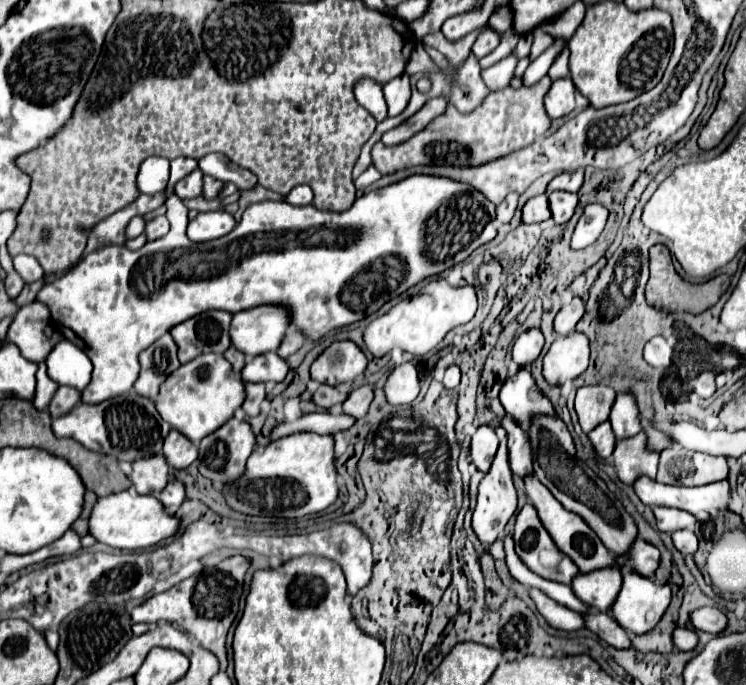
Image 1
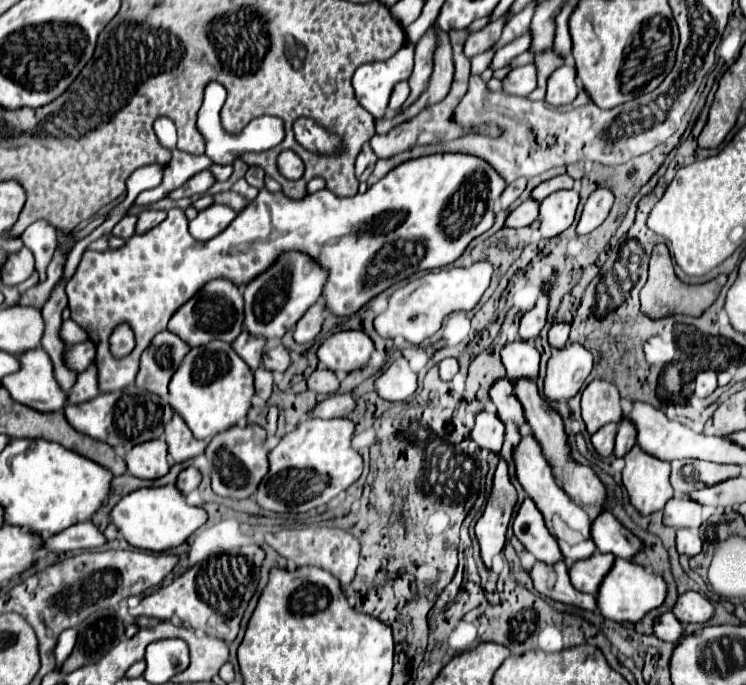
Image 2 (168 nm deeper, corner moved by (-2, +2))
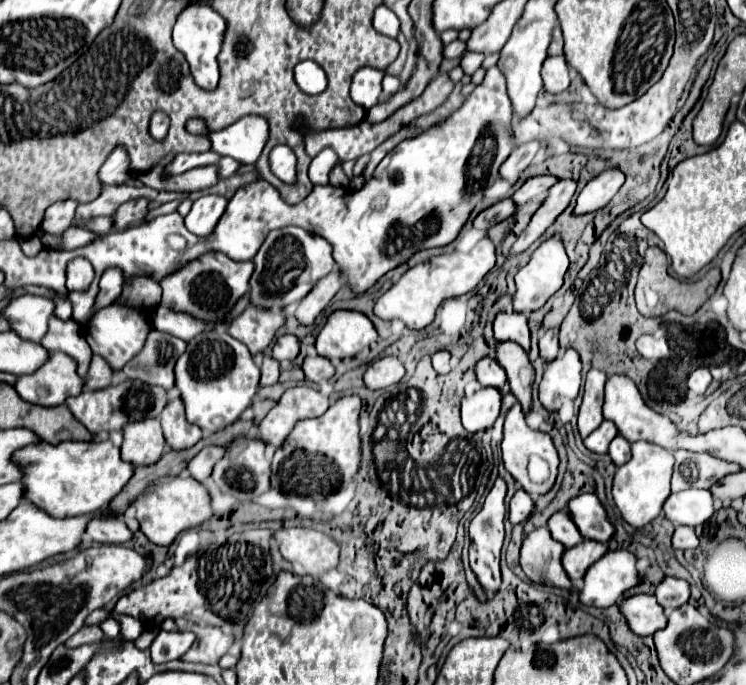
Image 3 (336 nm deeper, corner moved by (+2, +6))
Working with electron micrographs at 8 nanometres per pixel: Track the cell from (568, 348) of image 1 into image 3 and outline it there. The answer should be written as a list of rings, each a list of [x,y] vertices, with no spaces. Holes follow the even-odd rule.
[[[575,350],[561,352],[547,364],[539,384],[539,400],[545,410],[557,412],[565,400],[575,400],[581,388],[581,362]]]

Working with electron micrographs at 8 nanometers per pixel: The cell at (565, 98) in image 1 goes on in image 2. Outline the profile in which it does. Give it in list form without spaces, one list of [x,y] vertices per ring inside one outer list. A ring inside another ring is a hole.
[[[569,62],[551,74],[547,82],[545,102],[551,106],[567,106],[575,100],[577,92],[579,92],[579,86],[575,80],[575,66],[573,62]]]

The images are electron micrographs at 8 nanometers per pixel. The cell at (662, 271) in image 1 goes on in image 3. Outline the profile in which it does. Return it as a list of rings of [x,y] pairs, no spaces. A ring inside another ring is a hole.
[[[653,246],[645,252],[645,264],[641,266],[639,272],[639,282],[635,286],[635,302],[637,302],[637,310],[643,316],[663,316],[669,310],[677,310],[681,314],[695,314],[703,302],[708,300],[719,282],[721,281],[721,271],[718,267],[708,271],[701,280],[697,282],[679,282],[673,276],[667,274],[667,256],[661,248]]]

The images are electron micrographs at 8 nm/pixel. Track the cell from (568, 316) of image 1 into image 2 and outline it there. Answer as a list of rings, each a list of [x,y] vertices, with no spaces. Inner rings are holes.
[[[557,322],[557,324],[553,324],[551,330],[549,330],[549,344],[553,348],[563,348],[567,344],[569,330],[571,330],[569,322]]]

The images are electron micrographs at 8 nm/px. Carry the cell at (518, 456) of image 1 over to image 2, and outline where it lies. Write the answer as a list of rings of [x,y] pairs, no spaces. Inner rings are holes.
[[[501,378],[493,384],[491,392],[489,392],[493,404],[497,406],[497,416],[501,418],[501,422],[511,420],[517,428],[521,428],[521,424],[525,424],[523,418],[523,408],[517,402],[517,396],[513,394],[513,384],[507,378]]]

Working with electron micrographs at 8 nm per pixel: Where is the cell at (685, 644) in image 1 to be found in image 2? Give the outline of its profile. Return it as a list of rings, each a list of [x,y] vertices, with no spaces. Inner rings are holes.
[[[665,612],[657,622],[655,622],[655,636],[665,642],[679,642],[683,636],[683,626],[675,618],[673,612]]]

